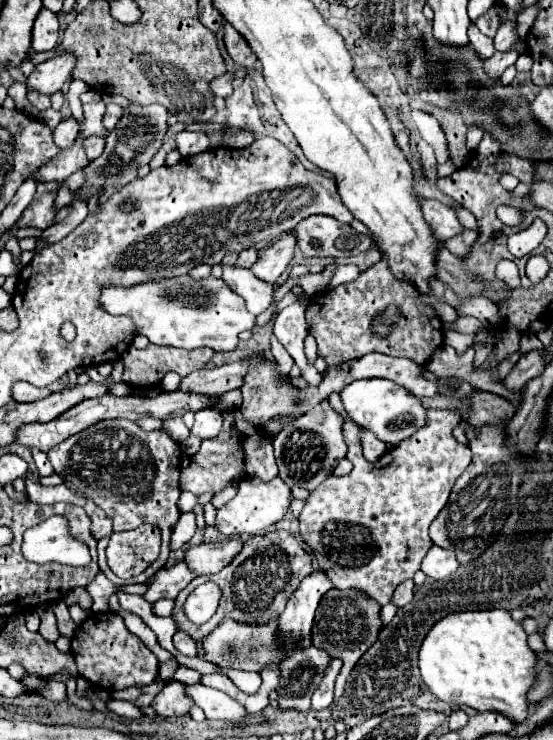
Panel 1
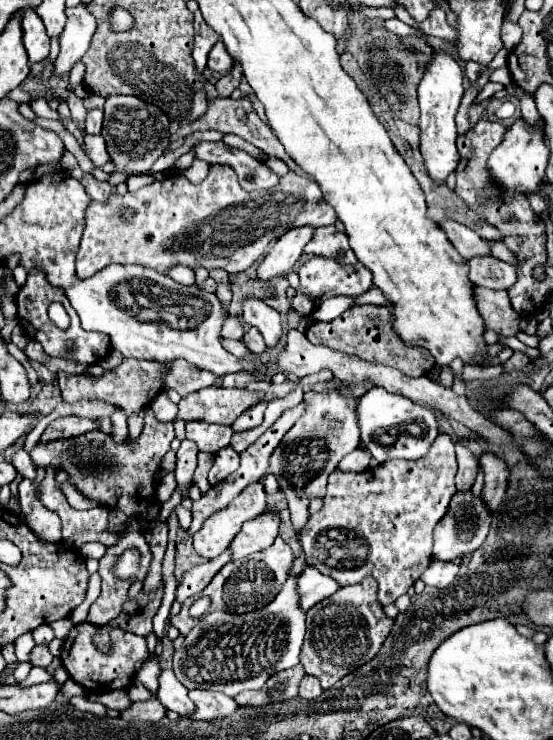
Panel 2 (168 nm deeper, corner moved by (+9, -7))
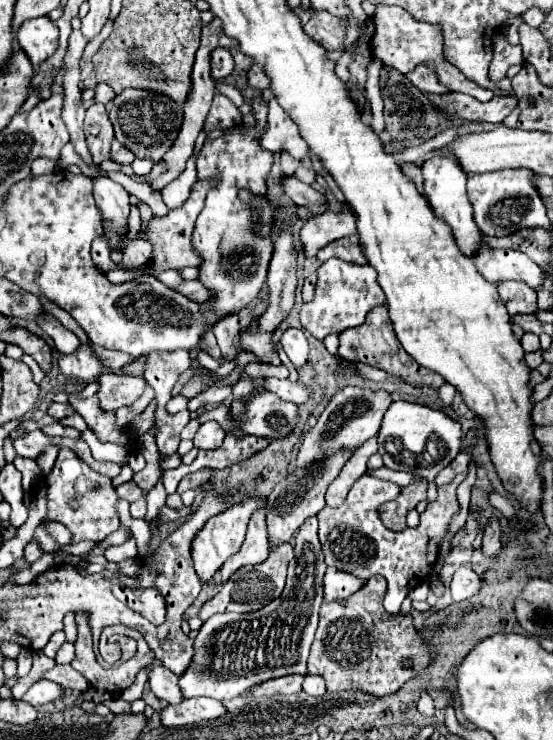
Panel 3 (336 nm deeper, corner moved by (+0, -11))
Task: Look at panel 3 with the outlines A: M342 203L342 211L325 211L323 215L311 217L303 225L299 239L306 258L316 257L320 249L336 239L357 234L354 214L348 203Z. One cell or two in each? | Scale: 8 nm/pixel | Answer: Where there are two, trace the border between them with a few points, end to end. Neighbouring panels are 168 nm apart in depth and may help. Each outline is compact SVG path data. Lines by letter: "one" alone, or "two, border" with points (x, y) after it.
A: one

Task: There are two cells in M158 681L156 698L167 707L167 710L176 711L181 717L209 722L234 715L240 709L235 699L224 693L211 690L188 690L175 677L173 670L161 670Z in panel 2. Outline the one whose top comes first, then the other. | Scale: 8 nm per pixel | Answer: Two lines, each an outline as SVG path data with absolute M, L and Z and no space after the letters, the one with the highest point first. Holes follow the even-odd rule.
M161 670L159 674L157 699L167 707L176 711L181 717L191 718L196 711L195 703L189 698L189 690L175 677L173 670Z
M189 690L189 698L195 703L196 711L191 720L220 719L229 715L234 715L240 709L235 703L235 699L228 697L224 693L211 690Z

